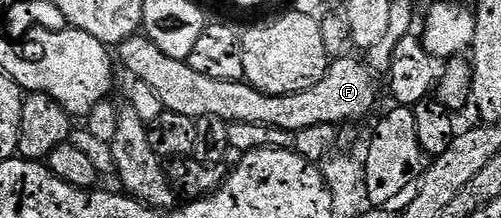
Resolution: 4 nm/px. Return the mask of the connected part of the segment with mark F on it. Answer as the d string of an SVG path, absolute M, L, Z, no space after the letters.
M146 35L130 37L117 46L118 64L123 64L135 81L153 87L164 109L193 118L214 115L228 123L265 123L265 127L281 127L281 131L293 134L305 131L305 127L339 127L342 121L359 121L370 115L375 105L376 74L366 60L359 58L358 61L357 58L355 55L334 58L328 64L321 83L313 83L313 87L305 91L293 95L269 95L257 91L244 80L209 79L209 75L193 71L186 61L165 55L165 51L161 51L161 47L153 44Z

